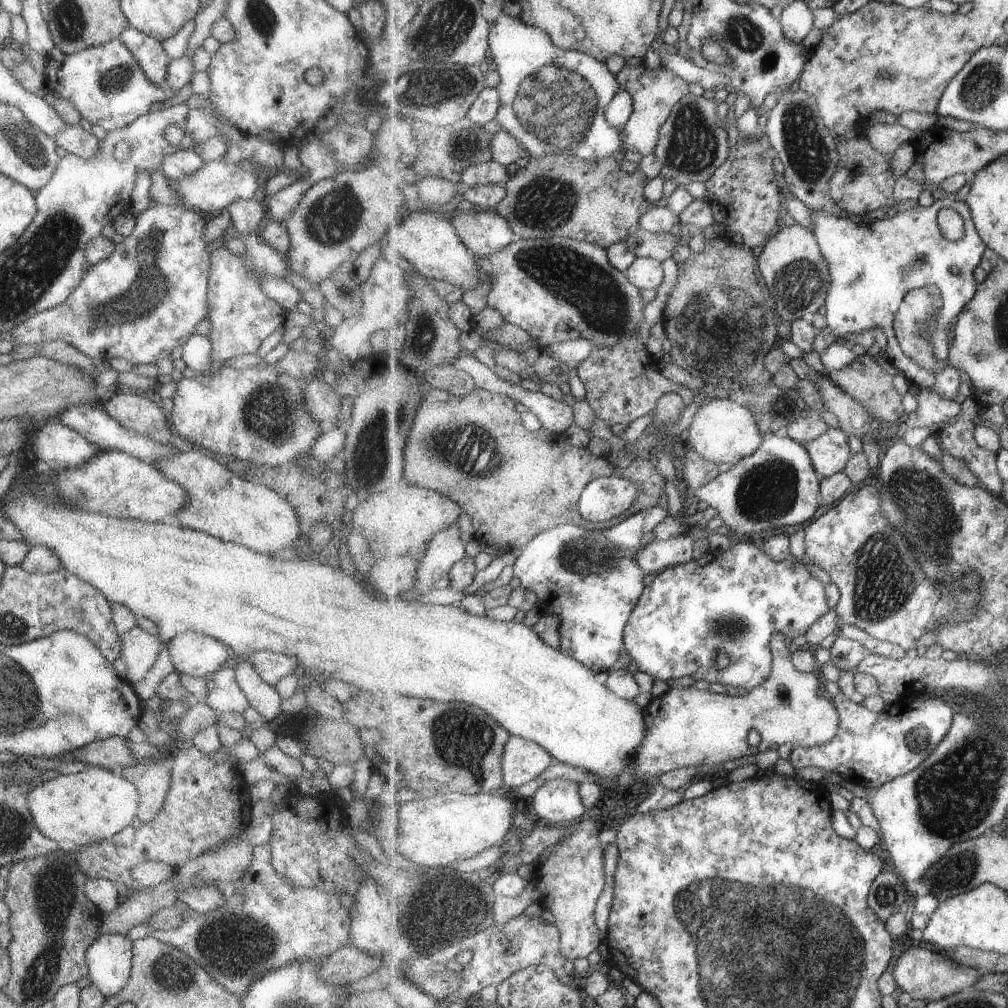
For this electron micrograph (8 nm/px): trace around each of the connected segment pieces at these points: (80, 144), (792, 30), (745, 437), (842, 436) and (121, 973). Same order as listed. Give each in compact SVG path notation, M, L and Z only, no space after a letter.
M69 125L51 138L56 146L63 148L66 153L83 160L94 158L99 148L97 138L78 125Z
M796 1L783 8L780 21L785 36L794 43L801 43L809 32L815 28L815 14L813 9L804 1Z
M714 398L704 403L686 433L686 448L695 449L704 459L715 464L740 463L764 444L764 434L756 414L749 407L729 399Z
M830 428L806 447L816 471L825 478L845 471L853 456L849 448L849 434L841 428Z
M97 935L84 952L90 984L106 996L121 989L129 976L131 949L132 941L126 935Z

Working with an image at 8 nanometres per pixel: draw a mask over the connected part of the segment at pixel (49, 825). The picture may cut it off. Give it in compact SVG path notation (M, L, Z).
M87 765L77 773L58 775L31 788L26 805L37 830L48 839L67 842L75 848L92 845L129 828L139 804L134 784L118 772Z

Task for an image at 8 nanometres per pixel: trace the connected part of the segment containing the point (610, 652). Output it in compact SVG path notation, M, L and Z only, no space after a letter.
M655 506L631 515L608 529L598 531L587 530L574 524L559 525L542 532L530 541L513 564L513 576L520 580L525 590L530 590L536 595L542 612L559 616L561 652L570 654L599 676L607 675L620 665L621 652L626 650L624 647L626 627L646 587L647 574L636 556L656 540L654 533L656 526L661 524L666 516L665 508Z

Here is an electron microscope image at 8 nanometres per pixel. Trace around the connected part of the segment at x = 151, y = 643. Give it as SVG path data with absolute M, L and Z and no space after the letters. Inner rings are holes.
M137 625L132 626L126 634L120 636L121 646L118 658L126 667L125 680L133 686L139 682L153 662L157 653L164 646L157 636L141 630Z

